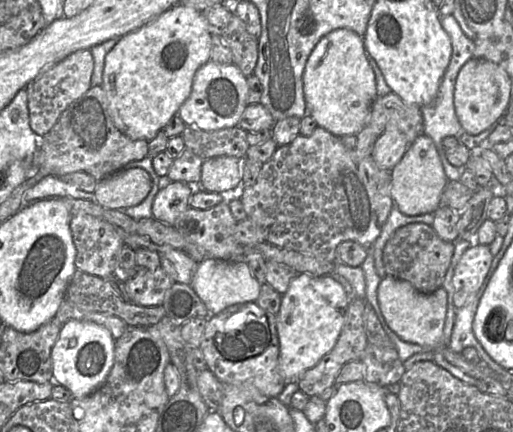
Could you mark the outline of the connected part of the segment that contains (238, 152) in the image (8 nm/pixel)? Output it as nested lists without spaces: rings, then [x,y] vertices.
[[[186,126],[181,136],[185,149],[191,150],[203,160],[217,156],[247,157],[250,147],[248,132],[236,126],[215,131],[203,131],[194,126]]]

